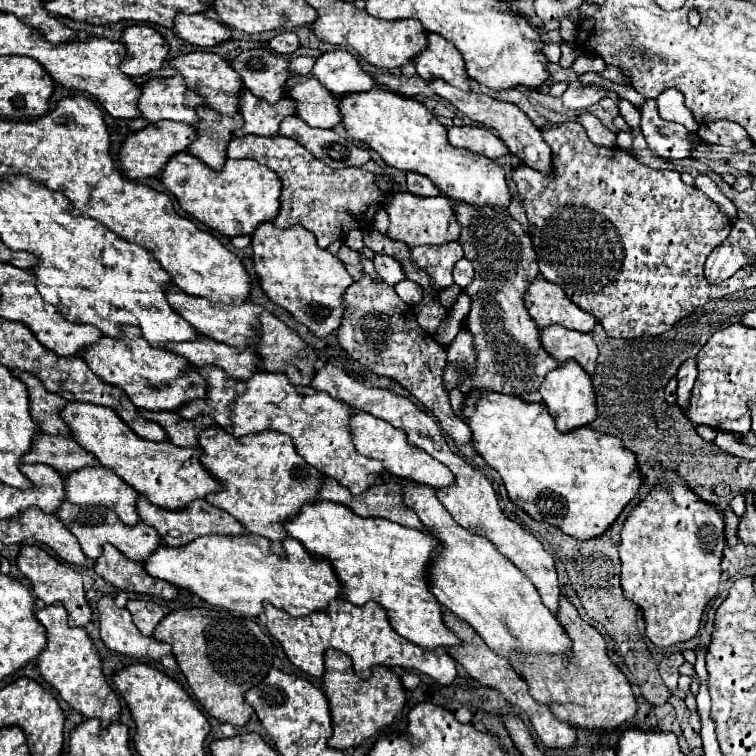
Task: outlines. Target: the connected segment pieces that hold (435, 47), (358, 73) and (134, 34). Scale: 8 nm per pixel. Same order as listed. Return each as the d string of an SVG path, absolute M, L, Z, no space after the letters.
M428 34L428 50L424 50L420 58L416 58L416 68L420 78L424 80L440 78L450 86L470 92L462 54L456 50L456 46L448 44L442 36Z
M332 50L322 54L312 74L332 92L338 96L354 94L354 92L368 92L378 86L378 82L362 70L356 56L346 50Z
M146 24L128 26L122 32L122 42L126 46L126 56L120 68L132 78L160 70L170 52L162 34Z

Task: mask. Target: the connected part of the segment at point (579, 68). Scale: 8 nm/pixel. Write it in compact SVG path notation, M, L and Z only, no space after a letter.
M582 54L572 64L572 70L578 72L578 74L584 74L584 72L602 72L604 68L606 68L604 60L600 56L592 56L592 54Z

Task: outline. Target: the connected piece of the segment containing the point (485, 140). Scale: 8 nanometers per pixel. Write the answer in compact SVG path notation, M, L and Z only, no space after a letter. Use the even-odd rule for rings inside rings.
M454 126L448 130L448 140L456 148L466 148L470 152L484 154L488 158L500 158L508 154L504 142L484 126L462 126L462 128Z

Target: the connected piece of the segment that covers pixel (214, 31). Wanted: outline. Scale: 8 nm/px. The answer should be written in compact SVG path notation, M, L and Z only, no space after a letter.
M178 14L176 22L174 22L174 32L176 36L180 36L182 40L194 44L194 46L202 46L202 48L212 48L216 44L222 44L226 40L232 38L232 32L226 24L212 20L204 14Z

